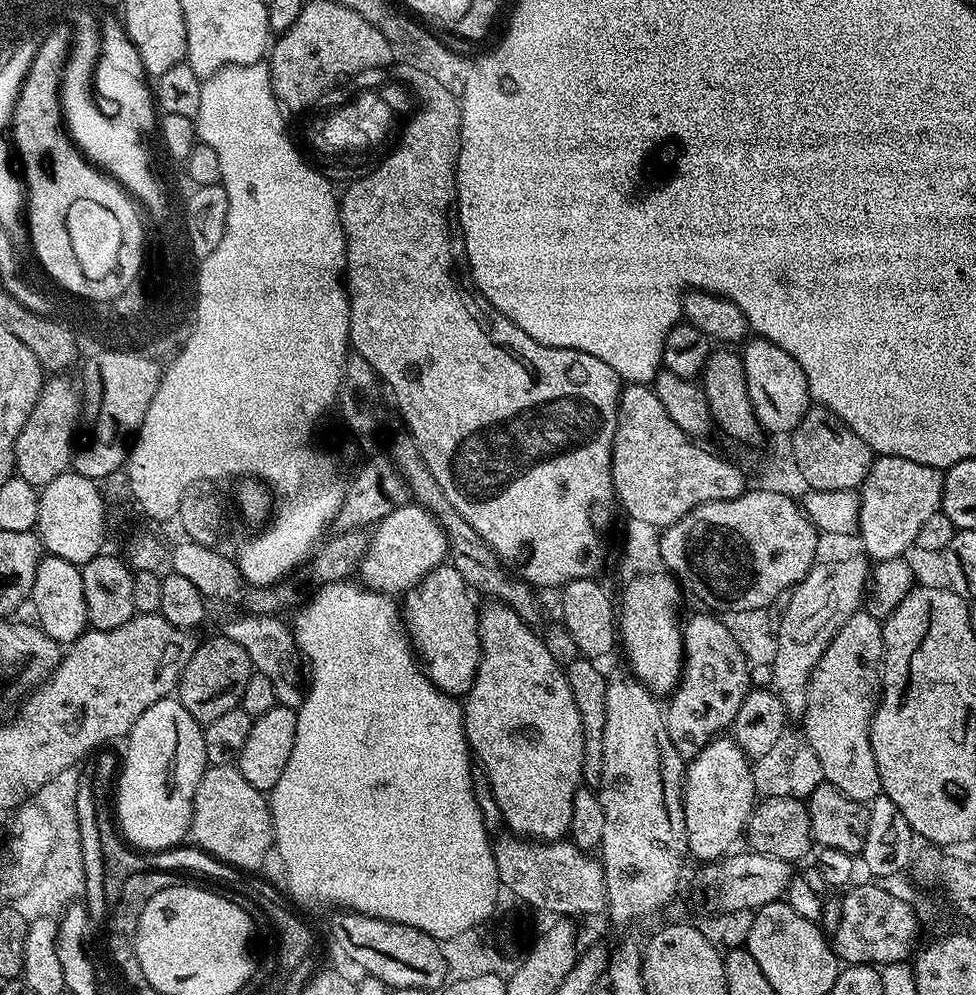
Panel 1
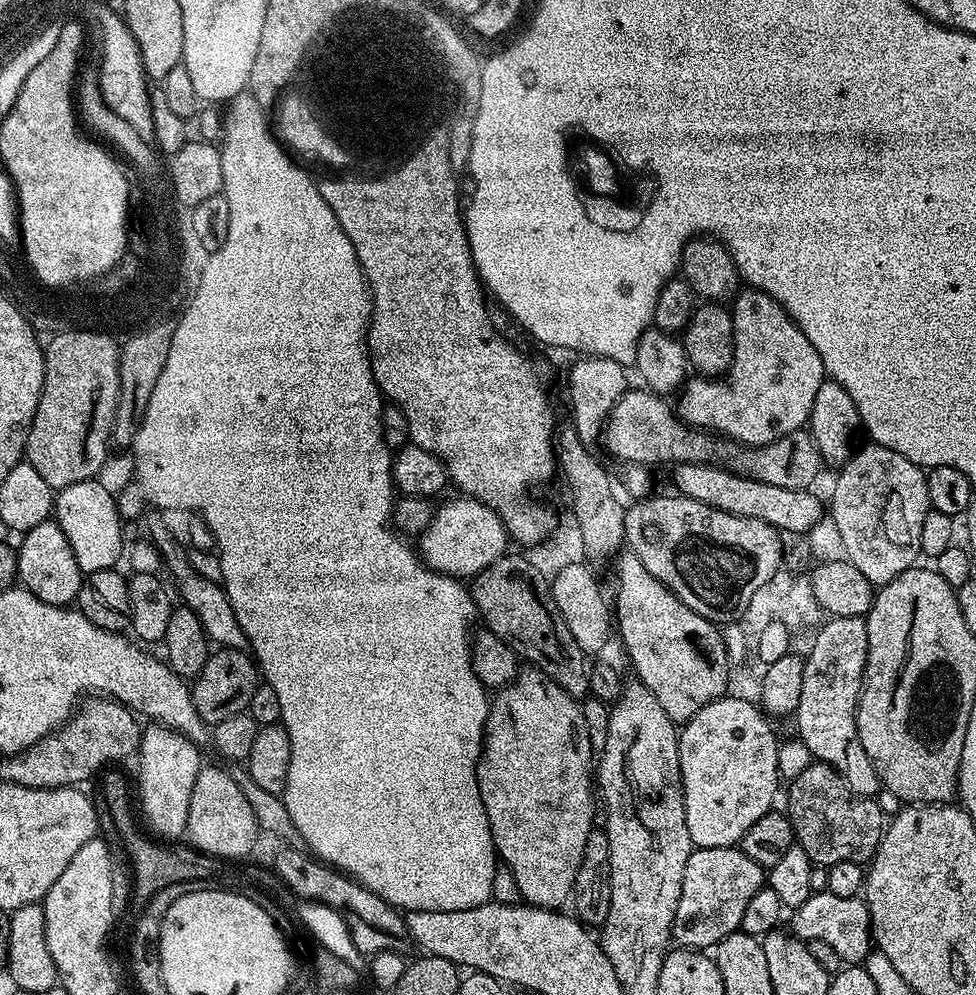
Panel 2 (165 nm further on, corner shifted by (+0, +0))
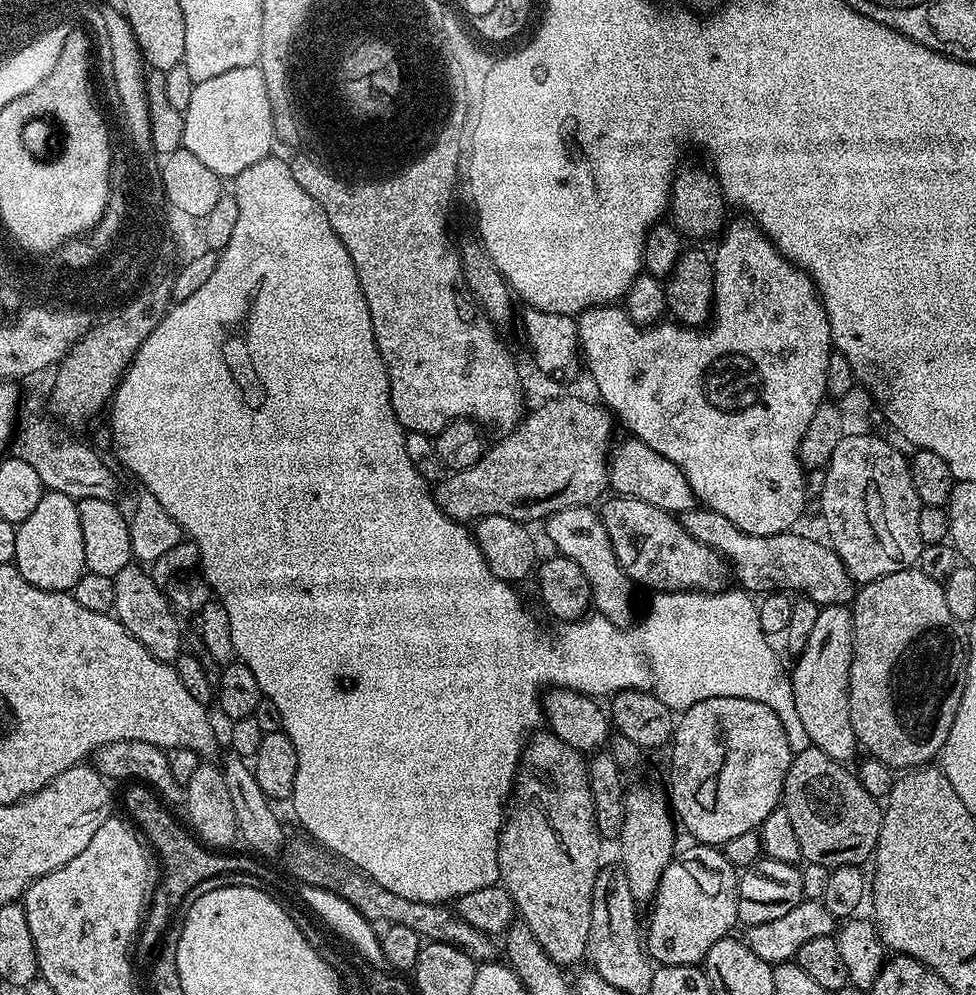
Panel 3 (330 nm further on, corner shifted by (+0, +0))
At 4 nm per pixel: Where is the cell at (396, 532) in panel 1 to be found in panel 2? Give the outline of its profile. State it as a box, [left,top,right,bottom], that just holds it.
[418,499,510,578]

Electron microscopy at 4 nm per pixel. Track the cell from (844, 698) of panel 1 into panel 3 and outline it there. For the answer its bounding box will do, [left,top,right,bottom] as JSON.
[790,604,858,762]

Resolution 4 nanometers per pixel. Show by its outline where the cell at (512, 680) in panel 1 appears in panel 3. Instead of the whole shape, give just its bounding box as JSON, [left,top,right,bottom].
[498,734,602,966]

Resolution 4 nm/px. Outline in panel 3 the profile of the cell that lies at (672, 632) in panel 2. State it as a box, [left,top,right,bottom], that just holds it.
[543,506,634,625]

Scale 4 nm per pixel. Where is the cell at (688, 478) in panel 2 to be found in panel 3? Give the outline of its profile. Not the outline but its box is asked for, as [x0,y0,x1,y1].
[608,438,698,514]

